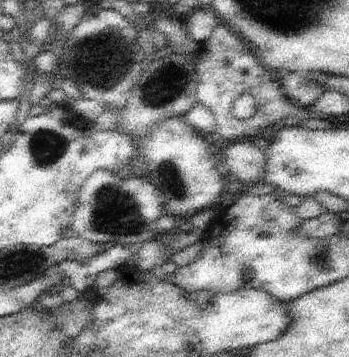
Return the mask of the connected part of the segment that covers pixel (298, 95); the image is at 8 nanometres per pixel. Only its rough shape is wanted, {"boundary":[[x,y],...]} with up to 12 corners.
{"boundary":[[290,72],[280,83],[286,96],[312,106],[324,87],[306,74]]}

